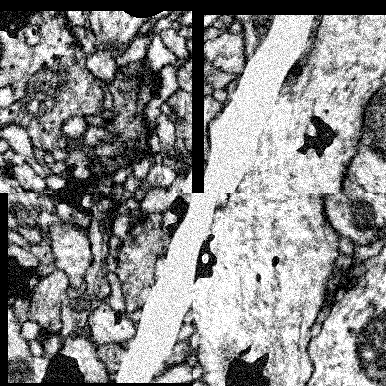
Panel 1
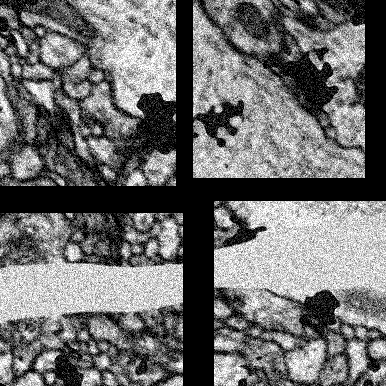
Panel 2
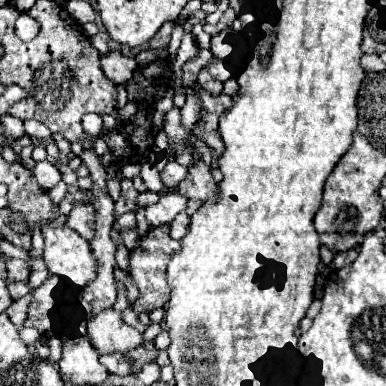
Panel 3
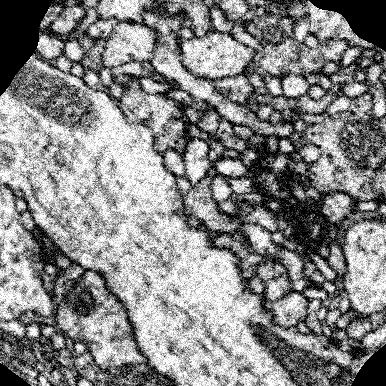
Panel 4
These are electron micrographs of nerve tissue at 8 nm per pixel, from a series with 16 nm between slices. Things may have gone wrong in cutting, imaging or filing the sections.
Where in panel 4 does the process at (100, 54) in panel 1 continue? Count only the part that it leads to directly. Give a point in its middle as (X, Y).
(336, 207)

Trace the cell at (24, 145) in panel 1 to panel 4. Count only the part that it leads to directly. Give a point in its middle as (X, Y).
(343, 103)

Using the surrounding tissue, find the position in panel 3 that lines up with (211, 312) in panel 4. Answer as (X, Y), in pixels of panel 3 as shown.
(278, 108)

